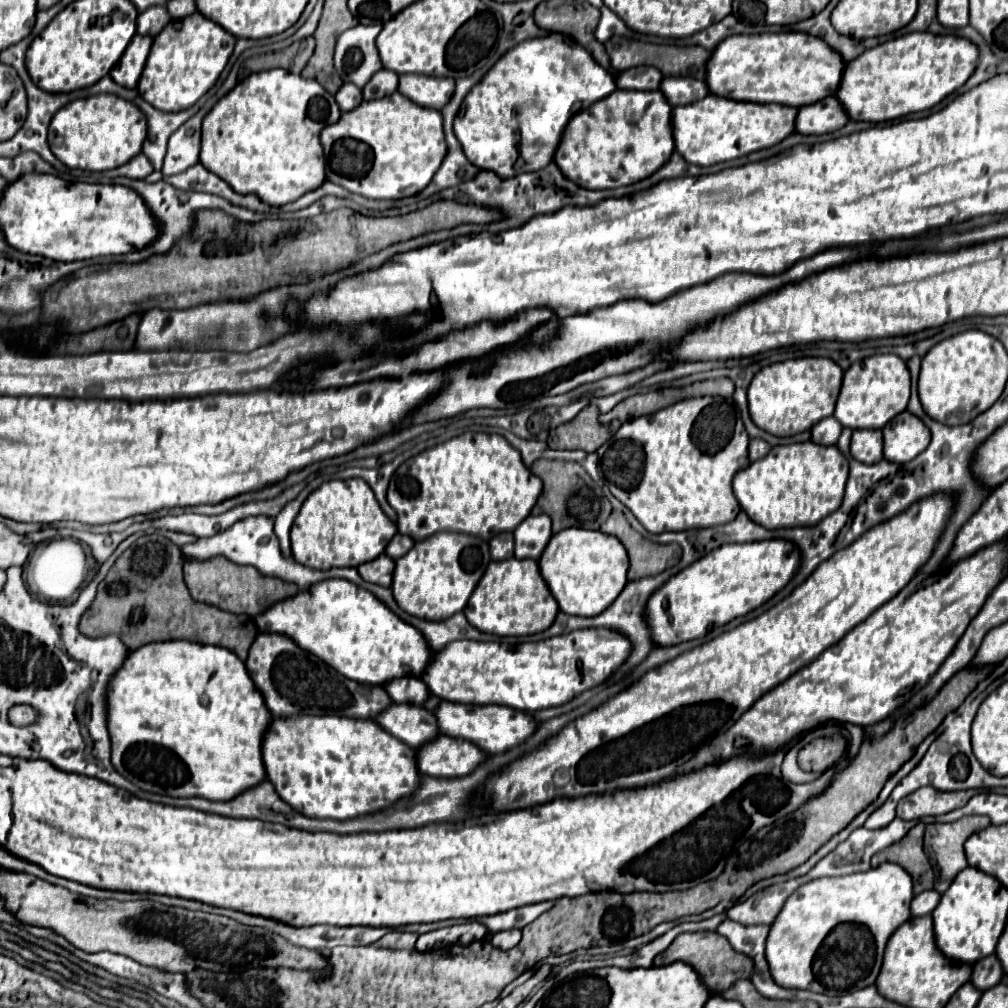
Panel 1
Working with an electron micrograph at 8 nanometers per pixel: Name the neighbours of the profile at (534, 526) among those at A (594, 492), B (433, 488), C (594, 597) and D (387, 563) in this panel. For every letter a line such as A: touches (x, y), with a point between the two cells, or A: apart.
A: touches (548, 516)
B: touches (520, 521)
C: touches (545, 547)
D: apart

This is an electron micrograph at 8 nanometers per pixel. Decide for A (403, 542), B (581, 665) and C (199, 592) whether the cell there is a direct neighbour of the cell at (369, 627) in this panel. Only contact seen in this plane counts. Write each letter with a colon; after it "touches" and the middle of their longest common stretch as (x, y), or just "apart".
A: apart
B: touches (427, 665)
C: touches (276, 603)

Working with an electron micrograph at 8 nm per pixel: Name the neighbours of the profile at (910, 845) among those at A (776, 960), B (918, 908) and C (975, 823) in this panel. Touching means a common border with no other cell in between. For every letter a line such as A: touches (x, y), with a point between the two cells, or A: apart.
A: touches (903, 869)
B: touches (923, 891)
C: touches (935, 876)

